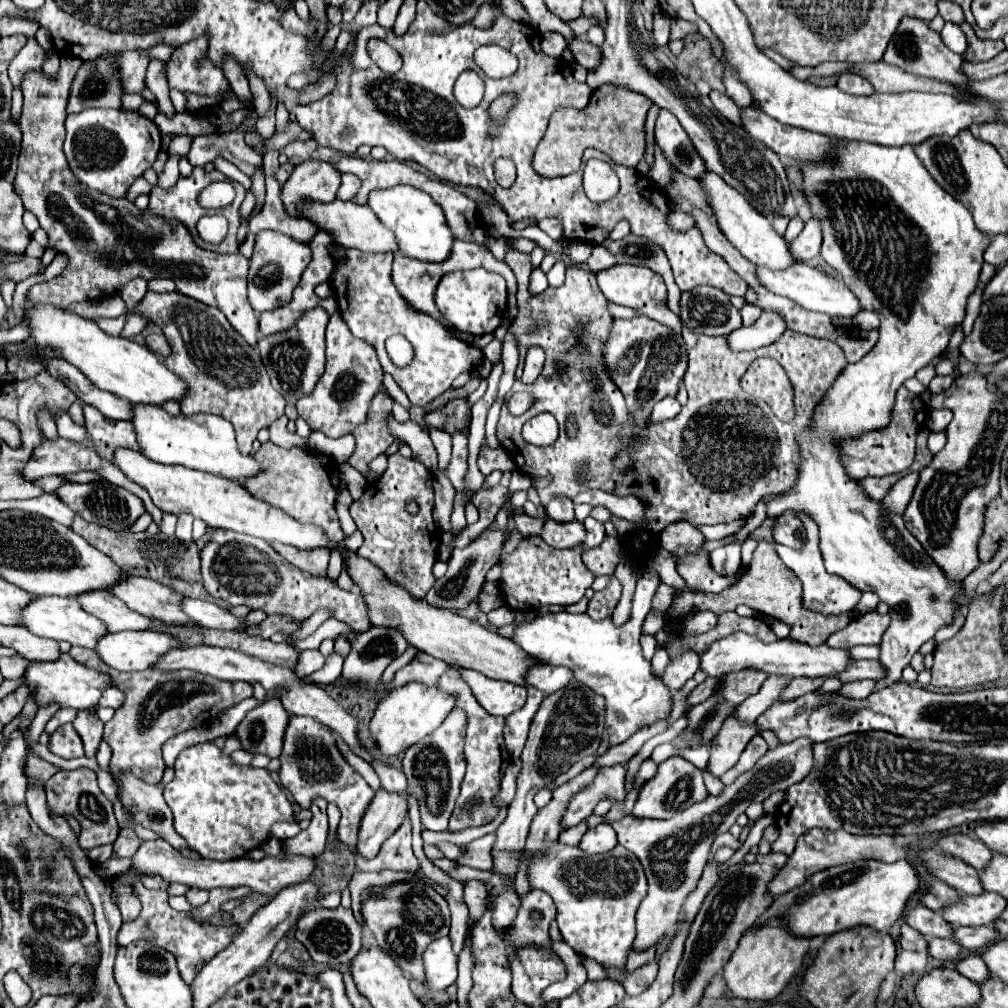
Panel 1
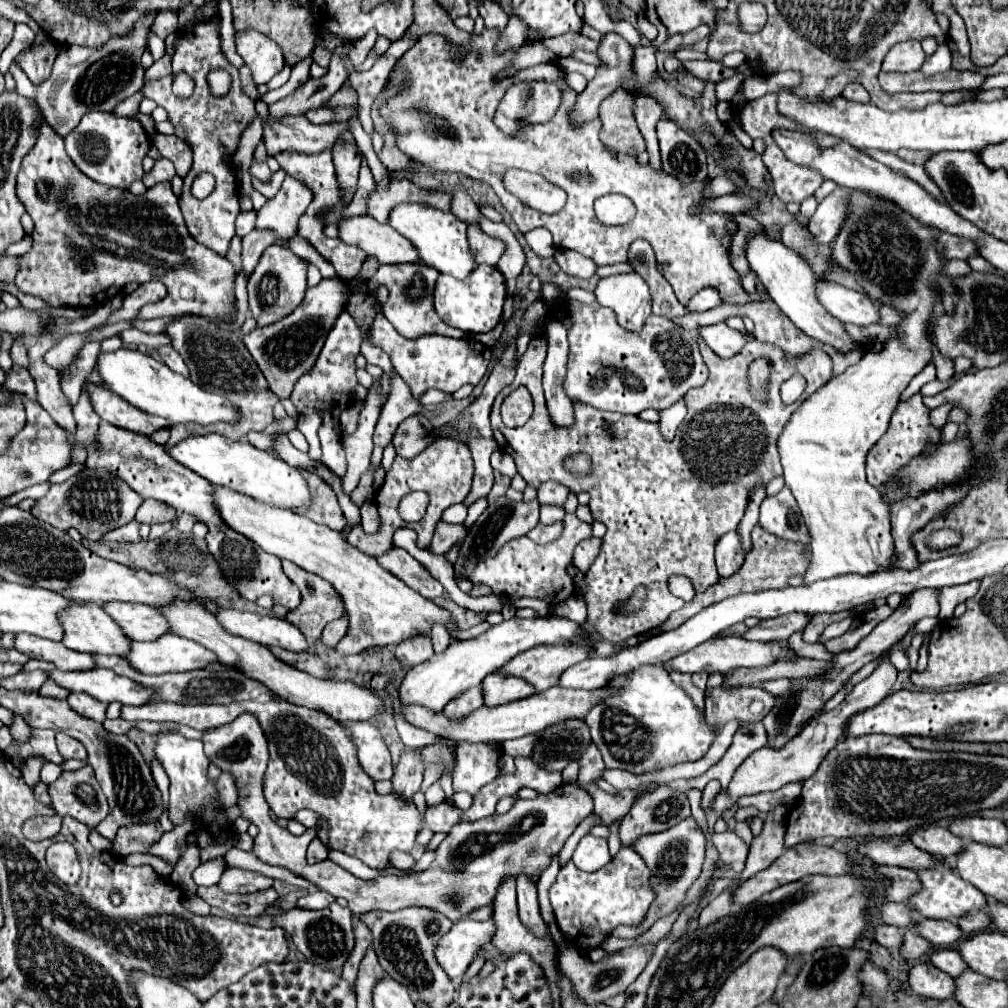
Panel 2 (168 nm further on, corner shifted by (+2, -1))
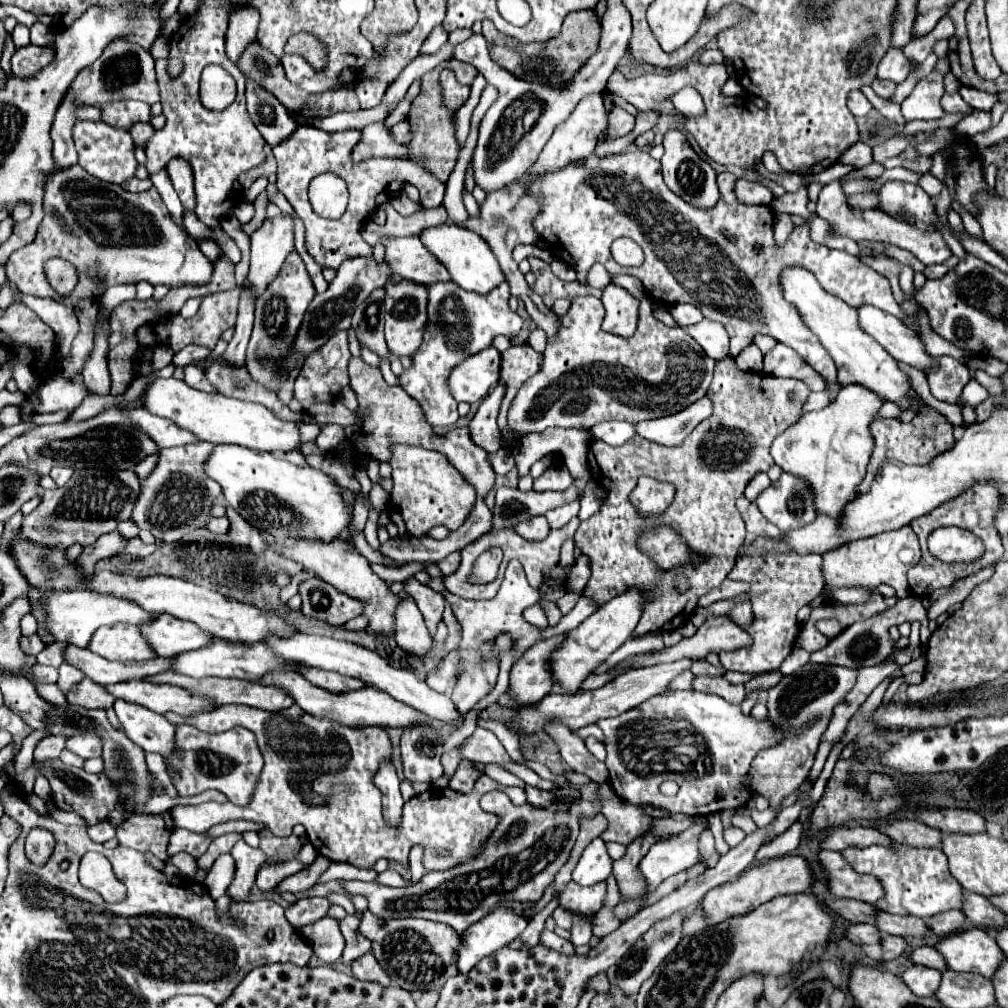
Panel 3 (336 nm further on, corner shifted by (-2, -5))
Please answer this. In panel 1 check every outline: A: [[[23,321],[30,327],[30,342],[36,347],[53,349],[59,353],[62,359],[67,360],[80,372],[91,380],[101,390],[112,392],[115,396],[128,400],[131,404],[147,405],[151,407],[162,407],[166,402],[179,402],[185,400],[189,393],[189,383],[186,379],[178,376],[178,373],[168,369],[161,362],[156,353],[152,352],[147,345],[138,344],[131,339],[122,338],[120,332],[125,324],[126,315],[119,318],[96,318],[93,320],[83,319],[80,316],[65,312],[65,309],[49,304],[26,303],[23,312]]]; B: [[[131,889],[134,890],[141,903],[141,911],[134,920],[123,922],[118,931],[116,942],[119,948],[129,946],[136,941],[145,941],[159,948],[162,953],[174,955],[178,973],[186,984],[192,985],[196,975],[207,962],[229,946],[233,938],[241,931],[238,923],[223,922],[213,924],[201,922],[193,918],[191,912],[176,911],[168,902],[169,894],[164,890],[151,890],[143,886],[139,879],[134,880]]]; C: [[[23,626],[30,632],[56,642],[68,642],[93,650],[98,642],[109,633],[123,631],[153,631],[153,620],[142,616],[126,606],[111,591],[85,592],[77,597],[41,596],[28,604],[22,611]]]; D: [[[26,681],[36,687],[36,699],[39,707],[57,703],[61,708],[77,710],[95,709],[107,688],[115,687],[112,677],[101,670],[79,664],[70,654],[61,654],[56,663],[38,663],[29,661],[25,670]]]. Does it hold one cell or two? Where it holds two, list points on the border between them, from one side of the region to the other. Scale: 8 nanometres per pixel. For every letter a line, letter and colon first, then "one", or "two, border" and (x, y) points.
A: two, border (93, 320), (108, 335), (119, 335)
B: one
C: two, border (77, 597), (77, 601), (87, 611), (96, 615), (105, 624), (109, 632)
D: one

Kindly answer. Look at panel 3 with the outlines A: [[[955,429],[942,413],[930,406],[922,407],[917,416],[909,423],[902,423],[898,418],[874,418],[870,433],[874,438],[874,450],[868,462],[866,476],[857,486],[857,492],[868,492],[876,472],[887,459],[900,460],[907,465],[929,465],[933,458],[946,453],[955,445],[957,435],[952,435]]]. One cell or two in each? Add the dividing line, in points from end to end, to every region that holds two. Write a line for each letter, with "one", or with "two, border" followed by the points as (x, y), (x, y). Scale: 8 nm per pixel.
A: one

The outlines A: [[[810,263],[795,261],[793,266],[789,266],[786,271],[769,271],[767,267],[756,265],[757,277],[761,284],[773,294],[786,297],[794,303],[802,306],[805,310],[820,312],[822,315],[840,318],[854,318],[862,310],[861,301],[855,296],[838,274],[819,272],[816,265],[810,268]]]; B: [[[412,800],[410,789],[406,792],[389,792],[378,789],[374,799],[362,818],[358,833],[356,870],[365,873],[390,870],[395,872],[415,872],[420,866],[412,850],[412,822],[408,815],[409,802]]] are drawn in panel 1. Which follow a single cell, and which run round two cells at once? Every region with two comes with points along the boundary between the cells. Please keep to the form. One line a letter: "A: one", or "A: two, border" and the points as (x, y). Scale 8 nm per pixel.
A: one
B: two, border (406, 816), (400, 826), (381, 845), (374, 857), (365, 858), (357, 856)

